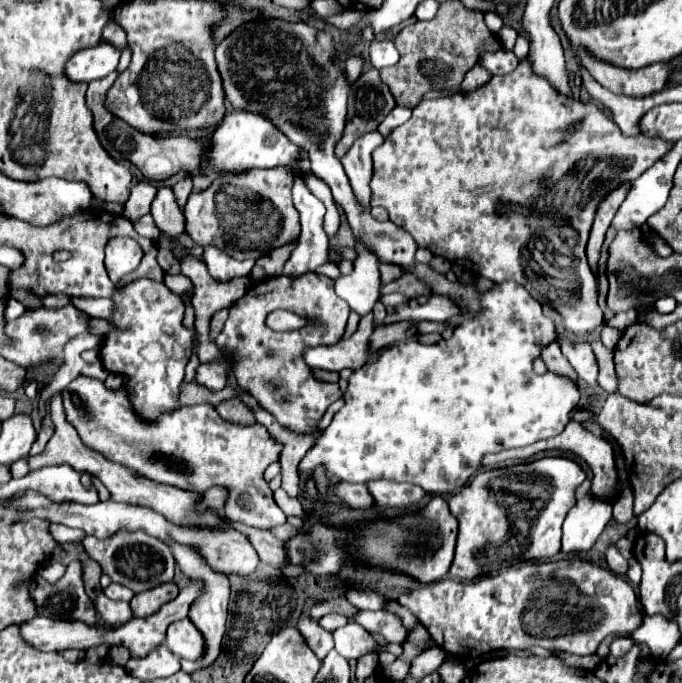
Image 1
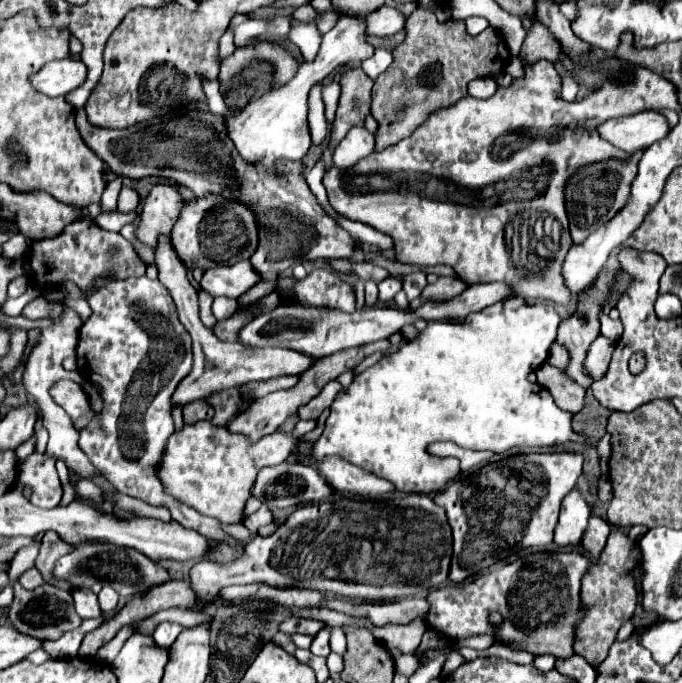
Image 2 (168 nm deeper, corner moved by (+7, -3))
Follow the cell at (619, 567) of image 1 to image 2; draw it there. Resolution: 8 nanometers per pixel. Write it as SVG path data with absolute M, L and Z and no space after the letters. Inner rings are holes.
M590 516L590 524L588 524L588 528L586 528L586 536L582 536L582 548L590 554L590 556L594 556L594 558L598 558L600 556L600 552L602 552L602 548L606 546L606 538L608 538L608 534L610 534L610 524L604 520L604 518L598 518L598 516Z

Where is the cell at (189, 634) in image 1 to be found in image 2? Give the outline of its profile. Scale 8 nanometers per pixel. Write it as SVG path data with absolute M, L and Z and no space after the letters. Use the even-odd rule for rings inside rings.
M162 622L156 626L152 638L156 644L162 644L162 646L172 646L174 640L176 640L176 632L180 632L180 624L172 624L172 622Z

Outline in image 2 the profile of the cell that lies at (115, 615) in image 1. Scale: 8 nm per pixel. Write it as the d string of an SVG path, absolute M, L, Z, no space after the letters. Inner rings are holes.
M74 588L72 598L74 598L74 608L76 608L80 618L98 618L98 616L102 616L98 598L90 588L88 590L86 588Z

